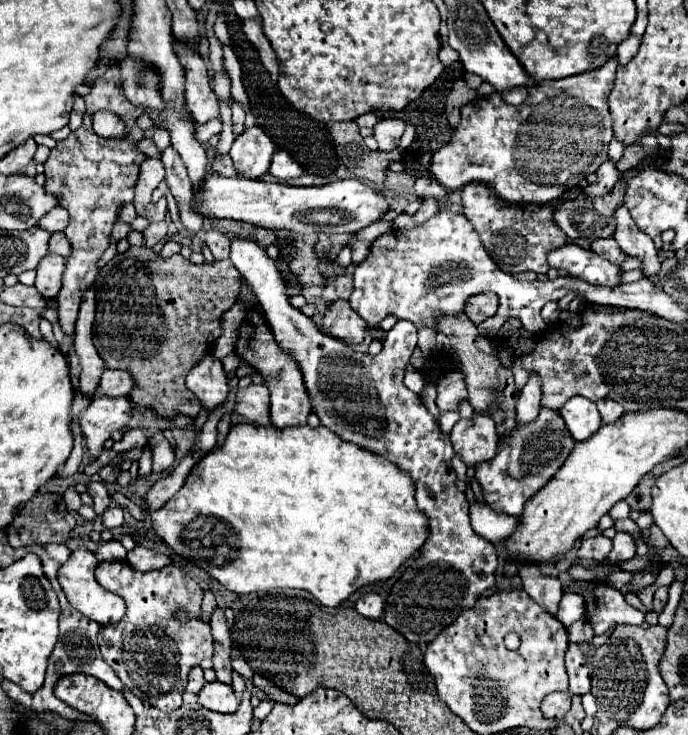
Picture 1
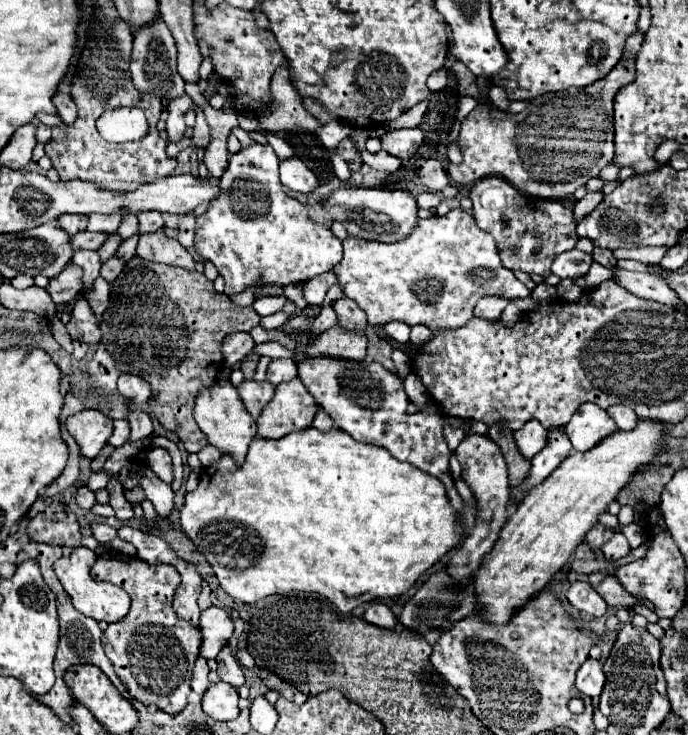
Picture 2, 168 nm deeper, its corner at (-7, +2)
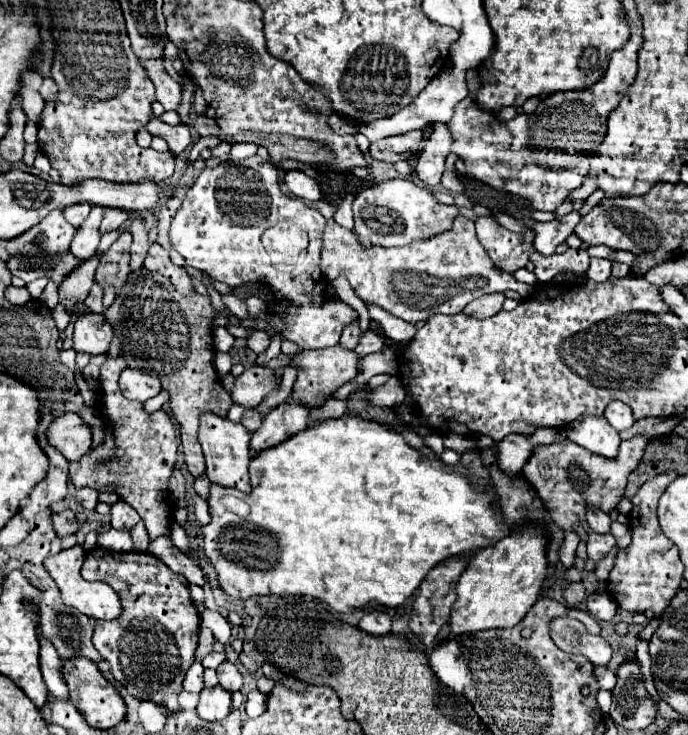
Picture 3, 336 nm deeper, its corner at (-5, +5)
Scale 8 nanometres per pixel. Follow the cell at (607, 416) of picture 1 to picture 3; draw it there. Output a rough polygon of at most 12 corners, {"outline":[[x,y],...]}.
{"outline":[[611,402],[605,410],[615,430],[633,426],[633,412],[623,402]]}

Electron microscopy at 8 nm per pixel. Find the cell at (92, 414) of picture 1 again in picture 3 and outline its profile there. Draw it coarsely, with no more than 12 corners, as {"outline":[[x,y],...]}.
{"outline":[[73,412],[57,416],[47,442],[69,462],[91,450],[91,430]]}

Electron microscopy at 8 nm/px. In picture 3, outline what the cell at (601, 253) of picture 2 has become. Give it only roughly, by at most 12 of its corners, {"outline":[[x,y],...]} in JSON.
{"outline":[[591,258],[587,276],[605,282],[611,276],[611,262]]}

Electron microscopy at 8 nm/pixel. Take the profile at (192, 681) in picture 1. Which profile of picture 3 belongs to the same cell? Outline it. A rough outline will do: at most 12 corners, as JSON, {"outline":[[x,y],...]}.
{"outline":[[193,662],[183,680],[183,690],[203,690],[203,666]]}

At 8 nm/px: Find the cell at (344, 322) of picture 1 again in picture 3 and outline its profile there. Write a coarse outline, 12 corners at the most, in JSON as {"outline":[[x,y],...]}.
{"outline":[[343,346],[295,356],[293,402],[321,408],[359,370]]}

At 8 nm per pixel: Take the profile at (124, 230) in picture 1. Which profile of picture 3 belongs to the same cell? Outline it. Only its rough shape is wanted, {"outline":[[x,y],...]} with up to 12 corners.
{"outline":[[99,256],[85,260],[61,286],[59,300],[73,312],[95,282]]}

